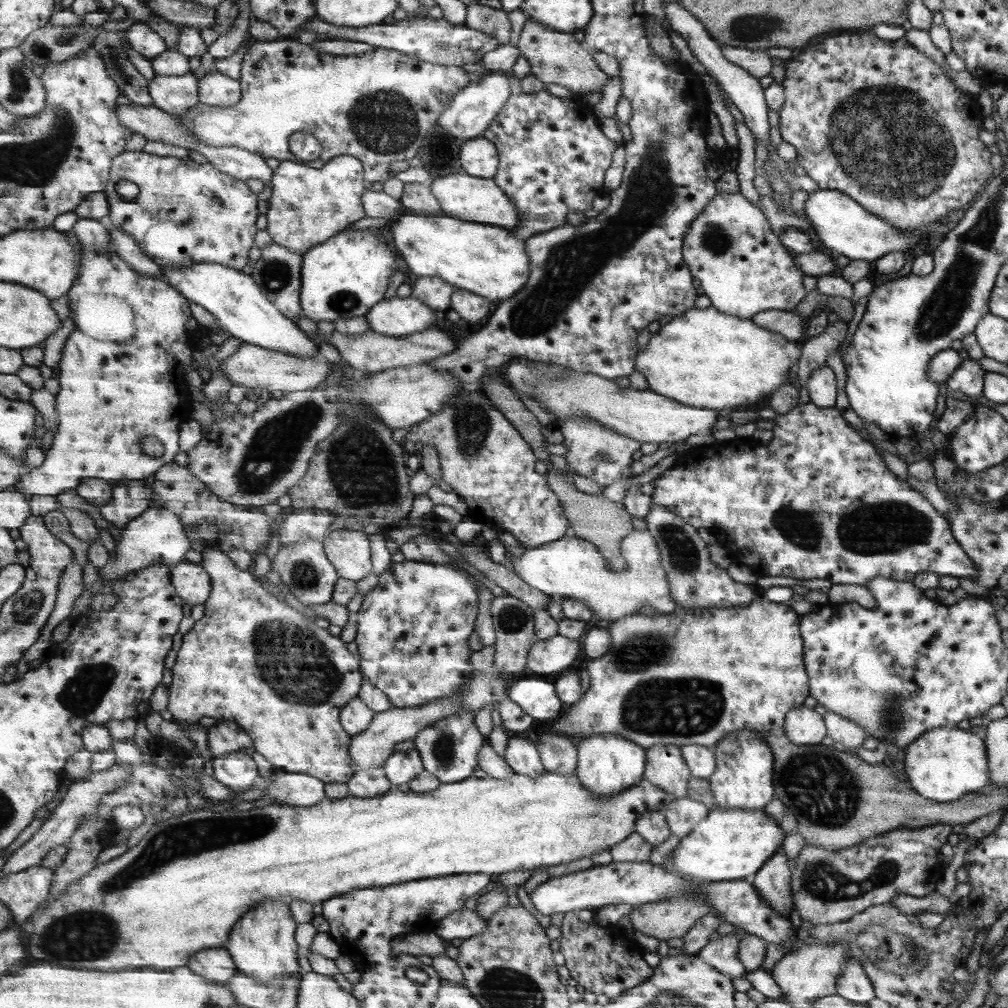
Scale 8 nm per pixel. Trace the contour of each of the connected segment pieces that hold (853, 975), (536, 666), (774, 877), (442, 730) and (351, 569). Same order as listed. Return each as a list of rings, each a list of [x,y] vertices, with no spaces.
[[[853,957],[837,978],[836,994],[855,1004],[865,1004],[874,997],[872,984],[862,969],[862,964]]]
[[[558,634],[549,640],[538,640],[533,645],[527,668],[534,676],[557,674],[558,677],[571,670],[571,665],[579,654],[580,642]]]
[[[781,844],[773,856],[755,871],[752,881],[752,887],[758,896],[767,901],[774,911],[787,916],[787,918],[789,918],[792,904],[791,873]]]
[[[461,709],[446,719],[439,719],[436,724],[429,724],[415,738],[414,744],[419,749],[426,770],[409,784],[411,790],[424,793],[439,788],[442,783],[456,783],[473,777],[479,762],[479,753],[486,743],[486,738],[475,726],[475,711]]]
[[[369,528],[336,529],[324,541],[329,561],[338,569],[340,578],[359,582],[374,573],[374,560]]]

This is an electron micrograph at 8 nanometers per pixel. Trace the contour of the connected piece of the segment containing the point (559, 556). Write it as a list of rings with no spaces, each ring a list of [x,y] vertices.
[[[634,530],[631,535],[623,537],[621,552],[626,561],[627,569],[611,570],[606,558],[599,554],[595,546],[583,538],[573,537],[559,540],[555,543],[545,544],[543,547],[532,548],[513,560],[513,569],[531,587],[545,592],[556,600],[577,600],[583,606],[587,606],[591,612],[595,612],[599,620],[611,620],[612,622],[632,613],[641,613],[646,609],[647,614],[671,614],[675,611],[674,598],[671,598],[671,588],[666,576],[666,570],[662,566],[662,554],[659,553],[658,544],[647,532]]]

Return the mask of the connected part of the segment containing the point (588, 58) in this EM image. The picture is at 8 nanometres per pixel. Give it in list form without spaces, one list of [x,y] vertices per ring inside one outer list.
[[[527,19],[518,41],[521,55],[529,62],[531,74],[547,84],[557,84],[566,87],[570,94],[582,97],[587,93],[601,92],[601,87],[607,82],[607,76],[598,68],[593,53],[578,44],[572,33],[557,32],[537,20]]]

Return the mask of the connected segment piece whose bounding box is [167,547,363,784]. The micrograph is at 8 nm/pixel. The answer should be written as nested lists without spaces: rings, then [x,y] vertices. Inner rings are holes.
[[[206,547],[202,550],[202,566],[211,574],[213,590],[210,599],[204,605],[205,615],[195,622],[195,625],[183,635],[182,646],[177,652],[176,664],[172,669],[172,682],[169,684],[169,703],[168,709],[174,714],[176,720],[186,722],[190,726],[198,726],[199,720],[210,716],[218,721],[233,721],[239,724],[241,728],[254,740],[254,750],[262,754],[274,768],[285,773],[301,773],[311,775],[322,780],[325,784],[329,783],[348,783],[356,772],[353,757],[350,756],[350,742],[352,736],[346,731],[340,720],[342,708],[346,707],[353,699],[360,696],[363,684],[363,674],[361,670],[361,660],[351,654],[347,648],[347,643],[340,637],[333,636],[326,628],[321,628],[315,624],[315,617],[306,616],[291,608],[275,594],[265,590],[261,586],[259,579],[252,574],[251,568],[248,570],[239,570],[233,560],[215,547]]]

